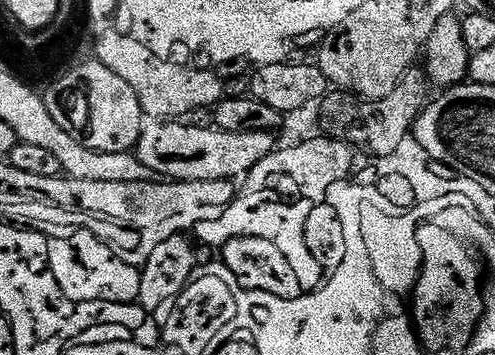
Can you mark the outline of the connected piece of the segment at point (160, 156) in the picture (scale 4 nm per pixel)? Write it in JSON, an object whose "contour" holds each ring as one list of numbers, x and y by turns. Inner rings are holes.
{"contour":[[166,122,160,126,162,128,159,132,147,129,144,138,138,141,136,147,137,159,155,175,171,181,210,181,217,183,220,180,233,181,246,172,247,174,251,173,264,157,269,156,268,146,270,146,270,141,274,136,267,131,235,132,233,130,221,130,218,128,210,130,208,128,198,128,194,125]]}

